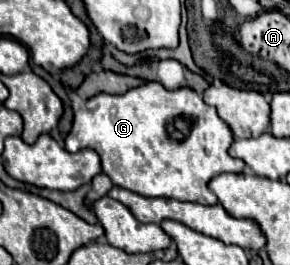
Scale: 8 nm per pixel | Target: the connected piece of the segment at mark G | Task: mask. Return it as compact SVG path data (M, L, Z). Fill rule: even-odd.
M145 82L125 94L97 94L89 98L73 116L65 150L95 150L111 182L141 196L217 204L217 196L207 188L207 182L221 172L241 172L245 166L227 154L231 142L229 126L195 90L167 90L161 82ZM177 116L191 120L189 134L183 140L175 140L167 132L167 124Z

